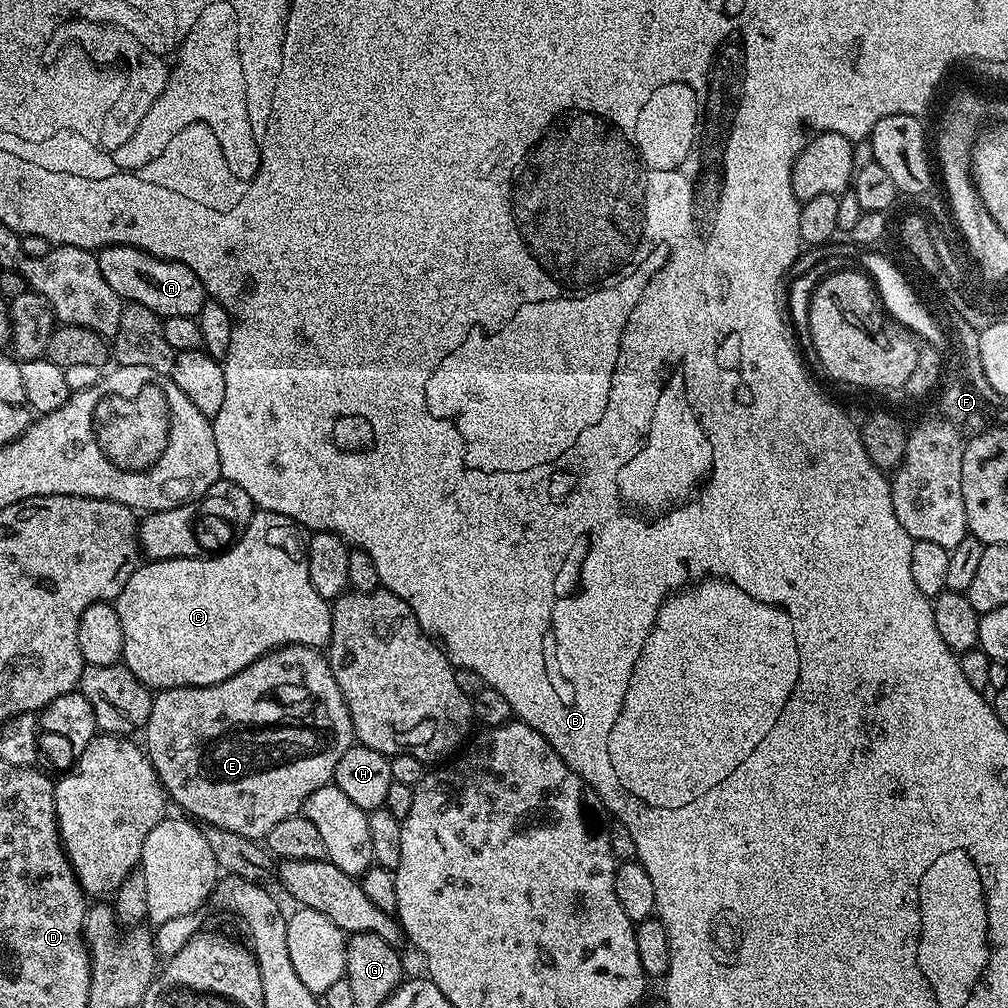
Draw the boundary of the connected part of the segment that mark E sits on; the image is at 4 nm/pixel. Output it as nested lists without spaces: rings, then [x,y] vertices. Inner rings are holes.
[[[288,644],[284,648],[275,648],[267,652],[262,658],[250,662],[238,674],[226,678],[226,682],[218,682],[214,686],[201,688],[165,688],[157,691],[152,698],[150,718],[142,729],[143,743],[146,745],[146,755],[151,760],[154,770],[158,774],[160,783],[164,785],[167,799],[172,800],[181,808],[181,813],[187,814],[193,821],[210,827],[221,827],[235,834],[244,835],[257,842],[263,841],[285,818],[301,815],[306,798],[314,794],[322,786],[333,783],[332,775],[346,750],[354,743],[352,734],[352,719],[348,713],[346,702],[342,698],[342,690],[334,678],[328,665],[328,657],[321,649]]]

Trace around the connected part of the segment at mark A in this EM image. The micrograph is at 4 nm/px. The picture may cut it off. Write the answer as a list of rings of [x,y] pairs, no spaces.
[[[111,244],[108,248],[96,252],[98,270],[102,270],[102,278],[110,282],[110,290],[120,295],[121,301],[141,304],[154,310],[157,316],[199,316],[206,299],[204,284],[186,266],[177,260],[163,260],[151,256],[134,246]]]

